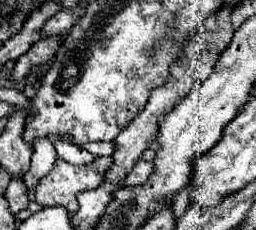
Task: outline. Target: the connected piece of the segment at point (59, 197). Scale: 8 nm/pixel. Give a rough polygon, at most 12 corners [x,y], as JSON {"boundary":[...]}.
{"boundary":[[56,158],[36,184],[40,206],[78,210],[76,196],[100,186],[112,158],[82,166]]}

